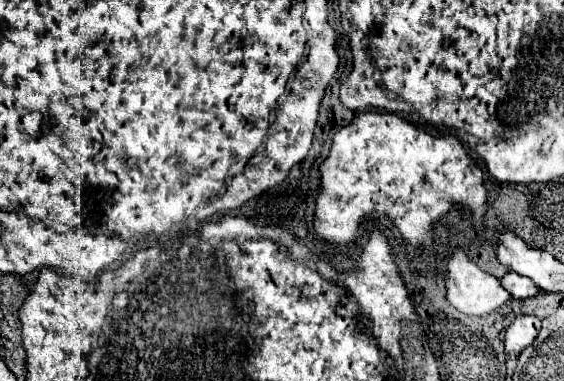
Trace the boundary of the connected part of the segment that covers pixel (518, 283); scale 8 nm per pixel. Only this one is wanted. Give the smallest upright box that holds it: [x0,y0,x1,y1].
[501,272,539,298]

